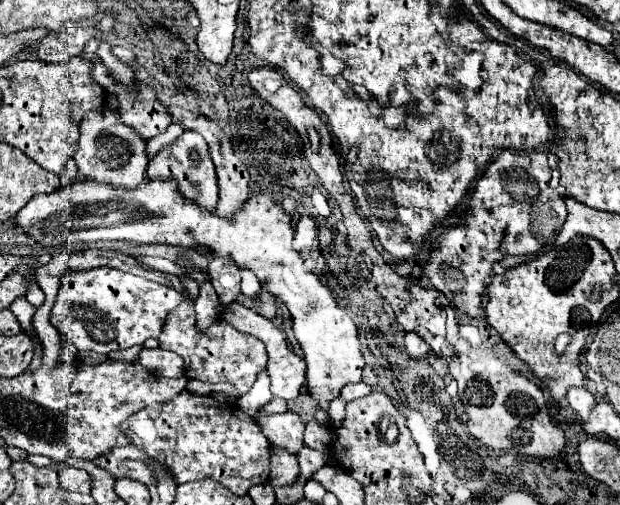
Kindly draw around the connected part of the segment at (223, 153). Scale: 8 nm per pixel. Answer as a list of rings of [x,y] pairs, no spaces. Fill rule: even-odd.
[[[169,108],[171,110],[171,120],[173,122],[179,122],[185,126],[185,130],[195,130],[199,132],[207,144],[209,144],[209,152],[211,152],[211,160],[215,164],[215,170],[217,170],[217,180],[219,180],[219,204],[217,204],[217,214],[221,218],[231,218],[231,214],[235,214],[235,210],[239,210],[239,206],[247,200],[249,196],[249,172],[247,172],[247,166],[235,156],[233,152],[233,144],[231,140],[225,136],[225,132],[215,124],[211,122],[209,118],[205,118],[203,114],[193,114],[185,108]]]

